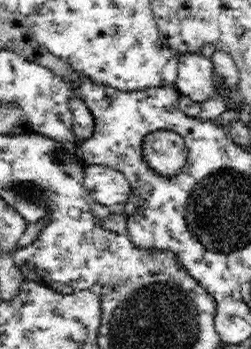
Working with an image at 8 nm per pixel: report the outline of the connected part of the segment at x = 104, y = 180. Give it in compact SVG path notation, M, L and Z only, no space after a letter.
M87 165L84 168L84 187L90 201L98 201L103 205L125 204L132 198L132 186L124 173L106 165Z

